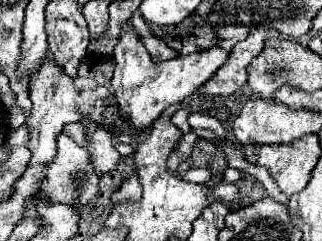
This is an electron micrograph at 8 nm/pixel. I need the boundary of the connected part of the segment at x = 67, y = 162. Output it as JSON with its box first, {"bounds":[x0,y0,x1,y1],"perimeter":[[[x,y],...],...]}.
{"bounds":[23,133,99,221],"perimeter":[[[61,133],[61,135],[57,135],[57,155],[55,155],[53,161],[49,161],[45,165],[41,187],[37,189],[37,193],[31,199],[27,199],[25,211],[23,211],[23,219],[41,221],[41,215],[37,215],[37,207],[43,201],[61,203],[61,205],[71,205],[71,207],[83,209],[83,207],[95,205],[97,197],[99,197],[99,175],[93,171],[93,163],[91,163],[89,151],[85,147],[77,145],[65,133]]]}

